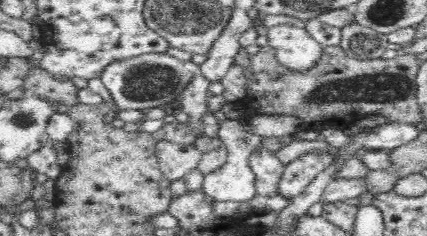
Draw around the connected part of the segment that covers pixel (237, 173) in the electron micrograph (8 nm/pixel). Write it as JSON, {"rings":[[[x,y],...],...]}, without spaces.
{"rings":[[[228,119],[219,128],[219,138],[221,138],[221,142],[227,148],[227,153],[224,156],[225,166],[205,175],[201,190],[205,192],[205,197],[213,199],[213,202],[244,202],[253,199],[257,193],[255,193],[255,175],[248,165],[249,157],[252,155],[253,147],[267,137],[247,132],[238,120]]]}

